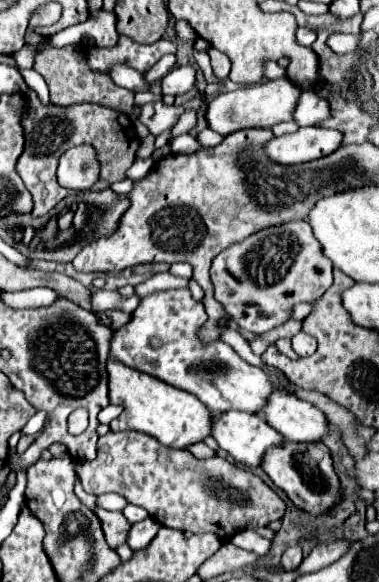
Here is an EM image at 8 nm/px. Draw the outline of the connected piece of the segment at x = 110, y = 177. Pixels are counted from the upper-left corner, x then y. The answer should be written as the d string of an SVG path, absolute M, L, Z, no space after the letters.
M32 89L26 93L26 101L28 101L28 111L22 119L24 151L16 163L16 171L24 181L26 189L34 197L32 215L48 213L58 201L62 201L70 193L68 189L62 189L56 181L58 159L70 147L78 147L78 145L94 147L96 159L100 163L100 179L92 185L94 191L108 189L112 183L122 181L126 177L126 171L132 167L136 149L140 145L134 125L126 115L112 111L108 107L100 107L96 103L80 103L70 107L44 105L38 99L38 95L34 95Z

